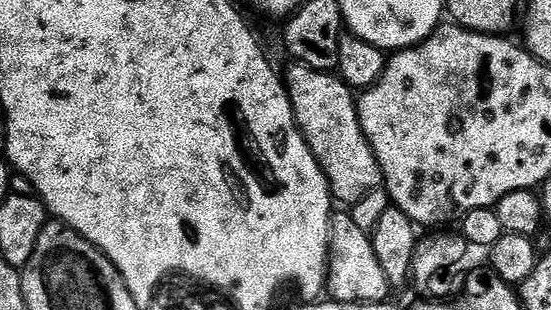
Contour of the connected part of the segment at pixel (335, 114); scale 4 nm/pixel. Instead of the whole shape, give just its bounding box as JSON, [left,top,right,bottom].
[285,61,383,205]

